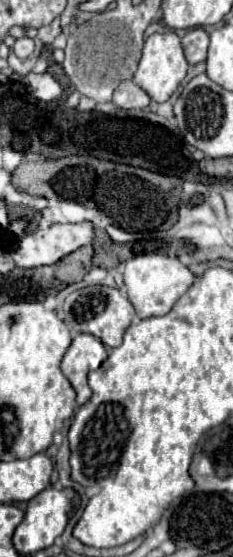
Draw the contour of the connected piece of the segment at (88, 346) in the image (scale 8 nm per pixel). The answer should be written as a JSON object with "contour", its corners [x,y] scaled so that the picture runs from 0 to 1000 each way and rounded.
{"contour":[[[322,601],[305,623],[288,627],[262,666],[296,680],[305,695],[330,706],[330,724],[365,727],[391,716],[391,698],[373,691],[373,673],[416,666],[459,645],[459,627],[399,601]]]}

